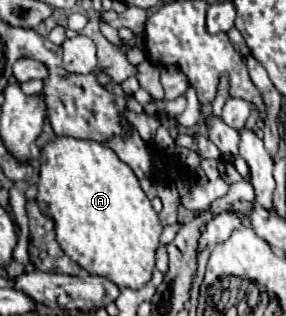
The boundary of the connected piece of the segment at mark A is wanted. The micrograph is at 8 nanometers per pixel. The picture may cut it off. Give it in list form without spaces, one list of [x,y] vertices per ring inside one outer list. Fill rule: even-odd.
[[[55,137],[53,141],[49,141],[41,153],[39,153],[39,193],[37,193],[37,205],[41,209],[43,215],[51,217],[53,223],[55,223],[55,233],[57,233],[57,243],[61,245],[61,249],[65,251],[65,255],[75,261],[81,269],[85,269],[87,273],[93,273],[93,275],[103,275],[107,277],[109,281],[113,281],[115,285],[119,285],[121,289],[123,287],[131,287],[131,289],[139,289],[143,287],[149,279],[151,279],[151,271],[155,269],[155,249],[159,247],[159,235],[163,231],[161,223],[159,223],[159,217],[151,205],[151,201],[147,199],[147,195],[143,193],[143,189],[139,187],[139,181],[135,177],[135,173],[131,171],[131,167],[127,163],[123,163],[117,153],[113,149],[109,149],[107,145],[101,145],[97,141],[81,141],[81,139],[75,139],[75,137]]]

